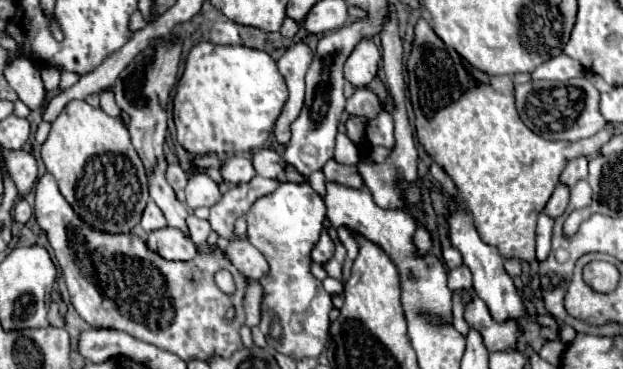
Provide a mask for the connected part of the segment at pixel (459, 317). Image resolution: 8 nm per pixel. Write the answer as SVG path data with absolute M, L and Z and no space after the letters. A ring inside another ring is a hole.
M458 291L452 297L452 313L454 313L454 327L456 327L456 331L460 331L462 335L466 335L468 327L464 325L464 305L460 301L460 293Z

